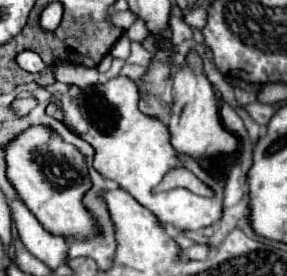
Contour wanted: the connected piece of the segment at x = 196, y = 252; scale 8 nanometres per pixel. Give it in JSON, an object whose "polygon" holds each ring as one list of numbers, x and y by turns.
{"polygon":[[195,243,193,247,181,249,183,255,189,255,189,259,207,259,211,255,211,245,207,243]]}

